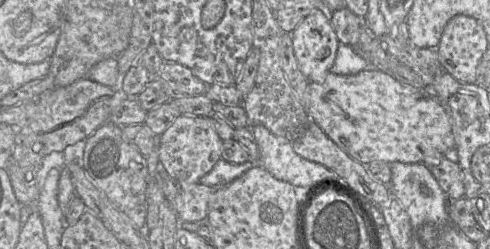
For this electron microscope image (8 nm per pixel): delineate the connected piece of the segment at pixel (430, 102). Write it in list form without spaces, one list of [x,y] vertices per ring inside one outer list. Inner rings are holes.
[[[379,69],[362,70],[356,74],[338,75],[328,72],[323,82],[309,82],[308,84],[308,108],[307,113],[311,121],[315,122],[323,132],[343,151],[345,151],[352,159],[368,164],[372,161],[402,163],[423,163],[427,167],[436,164],[439,159],[446,155],[452,155],[455,149],[455,141],[452,133],[452,125],[450,118],[445,111],[443,105],[435,97],[430,88],[416,88],[409,84],[404,84],[396,80],[394,77],[386,74]]]

